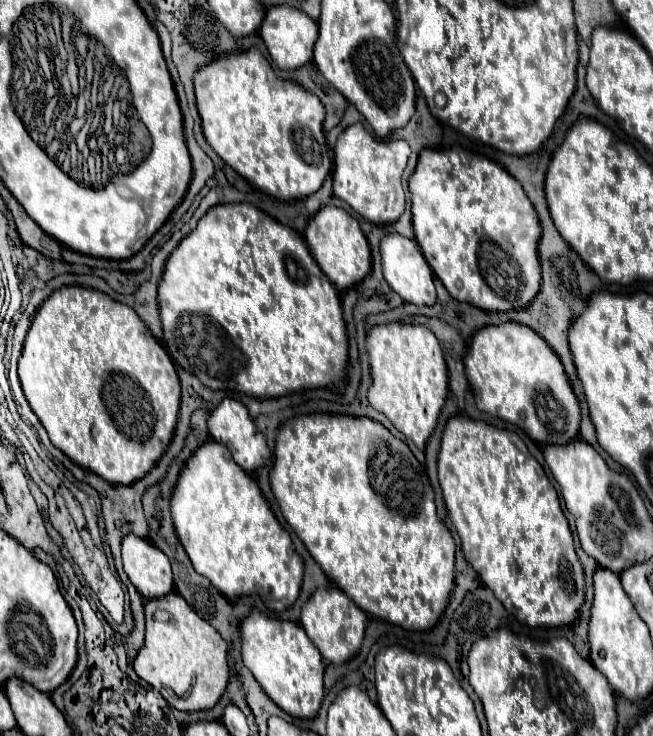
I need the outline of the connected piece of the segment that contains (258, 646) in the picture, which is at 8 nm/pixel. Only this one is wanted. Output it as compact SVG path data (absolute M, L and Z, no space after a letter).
M254 607L240 625L240 641L244 665L250 669L264 693L292 717L314 719L324 699L324 661L314 643L306 639L306 631L302 631L298 623L272 619Z

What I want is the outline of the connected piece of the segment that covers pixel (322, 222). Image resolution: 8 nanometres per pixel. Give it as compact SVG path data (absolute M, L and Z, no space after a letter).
M322 207L304 231L304 239L326 277L336 285L338 291L350 289L350 285L360 283L370 273L370 247L358 225L358 221L344 209Z

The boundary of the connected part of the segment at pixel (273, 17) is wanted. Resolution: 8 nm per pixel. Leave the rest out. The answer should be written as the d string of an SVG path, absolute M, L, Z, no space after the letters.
M276 5L266 11L264 23L260 27L260 37L264 39L274 63L280 69L298 69L312 59L312 47L318 39L318 23L308 15L302 15L296 7Z

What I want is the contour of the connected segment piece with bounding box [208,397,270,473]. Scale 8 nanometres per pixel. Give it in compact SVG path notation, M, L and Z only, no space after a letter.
M226 397L226 399L222 399L222 401L218 403L218 407L216 407L216 409L210 413L210 417L208 417L208 431L210 431L210 437L212 437L212 439L216 439L218 443L222 443L222 445L228 447L228 451L230 451L232 457L234 457L234 461L236 461L246 473L256 471L258 467L266 465L268 459L270 459L270 449L268 449L268 445L266 445L264 435L262 435L262 433L256 429L256 425L252 423L252 419L250 419L250 415L248 415L248 409L246 409L240 401L236 401L236 399Z

